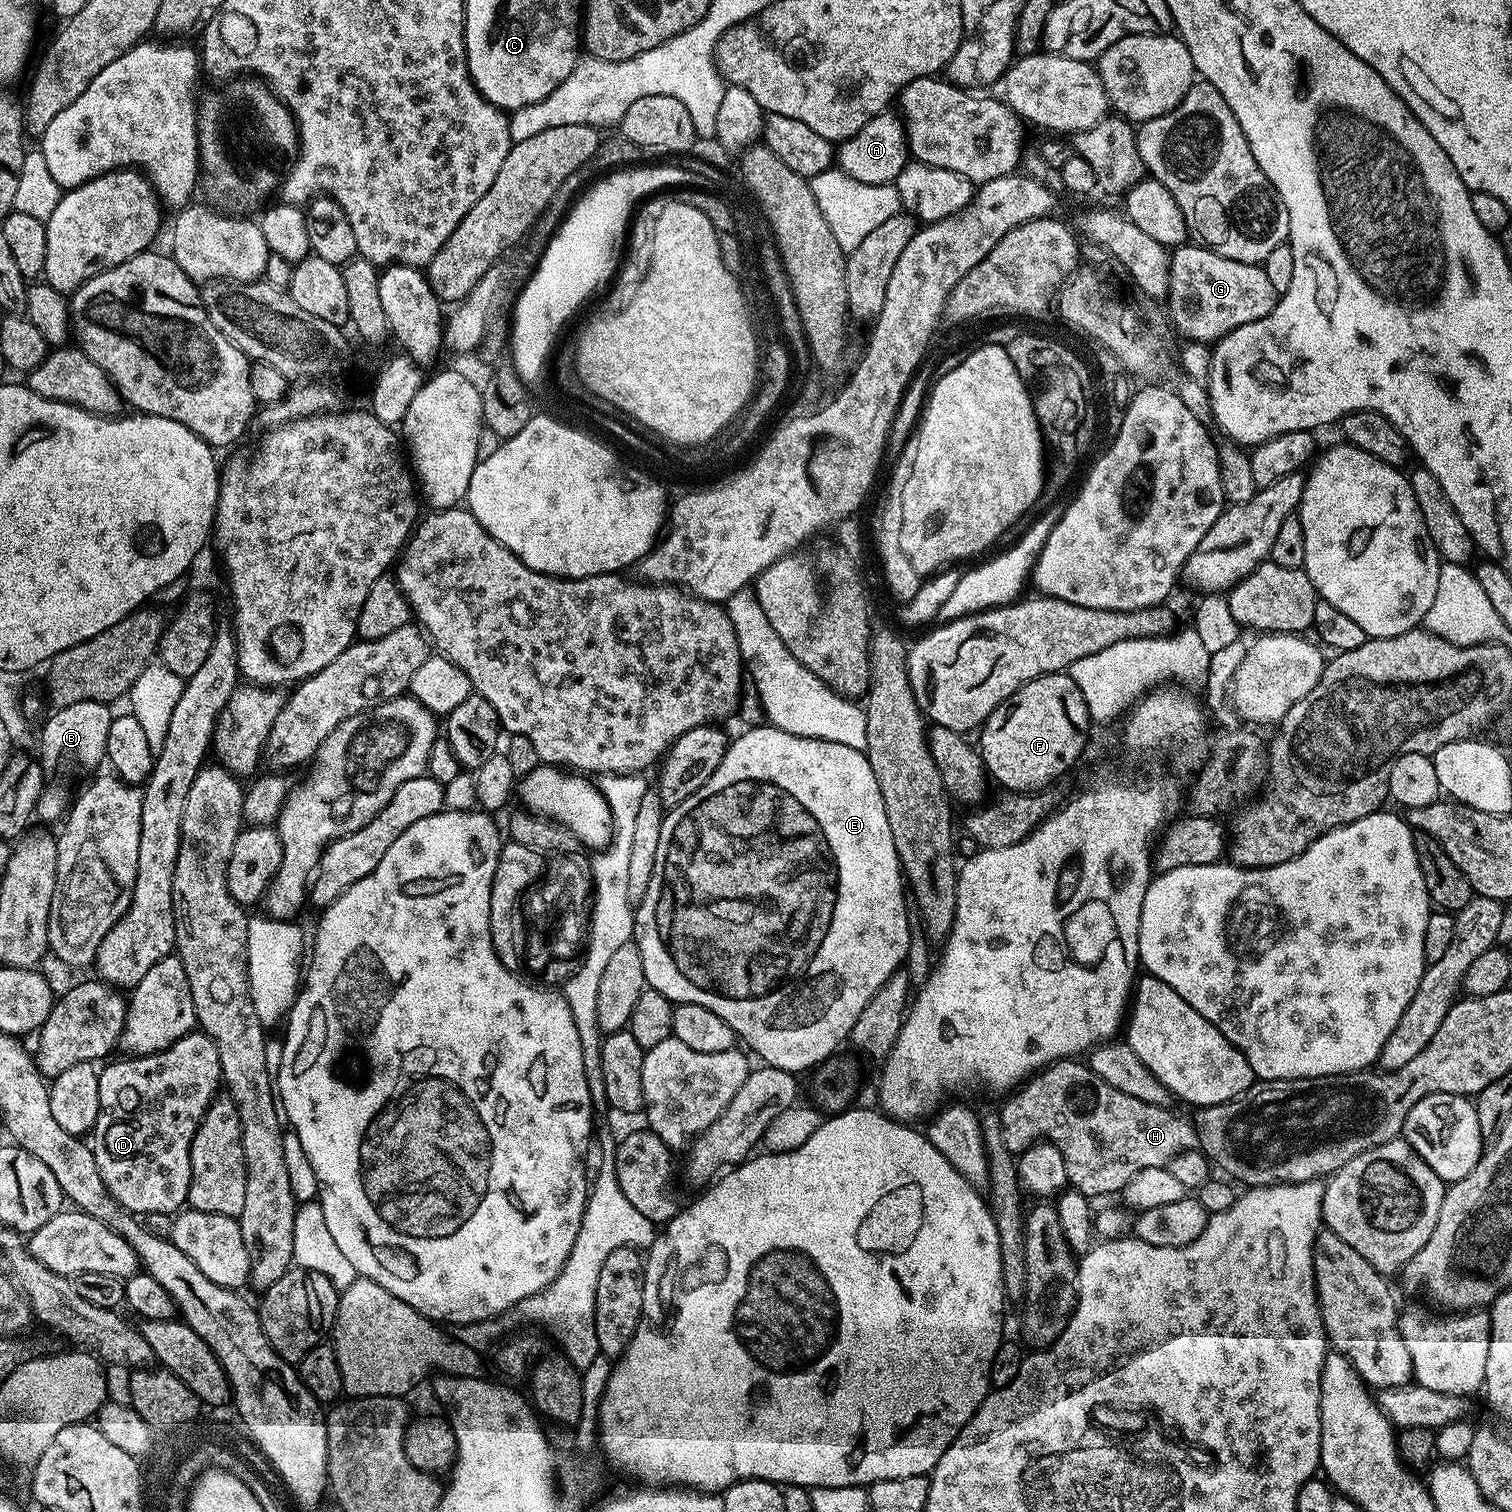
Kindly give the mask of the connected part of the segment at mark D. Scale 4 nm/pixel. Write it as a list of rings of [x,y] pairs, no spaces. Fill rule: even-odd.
[[[193,1030],[169,1048],[161,1048],[159,1052],[151,1052],[148,1056],[124,1059],[128,1060],[105,1063],[105,1068],[101,1067],[98,1072],[100,1081],[96,1098],[100,1112],[96,1115],[96,1126],[90,1133],[90,1147],[97,1164],[97,1174],[101,1176],[109,1194],[125,1211],[141,1217],[167,1217],[181,1211],[188,1199],[191,1176],[189,1146],[196,1125],[208,1111],[209,1104],[213,1103],[215,1096],[212,1095],[216,1087],[219,1089],[222,1084],[218,1050],[206,1033]]]

